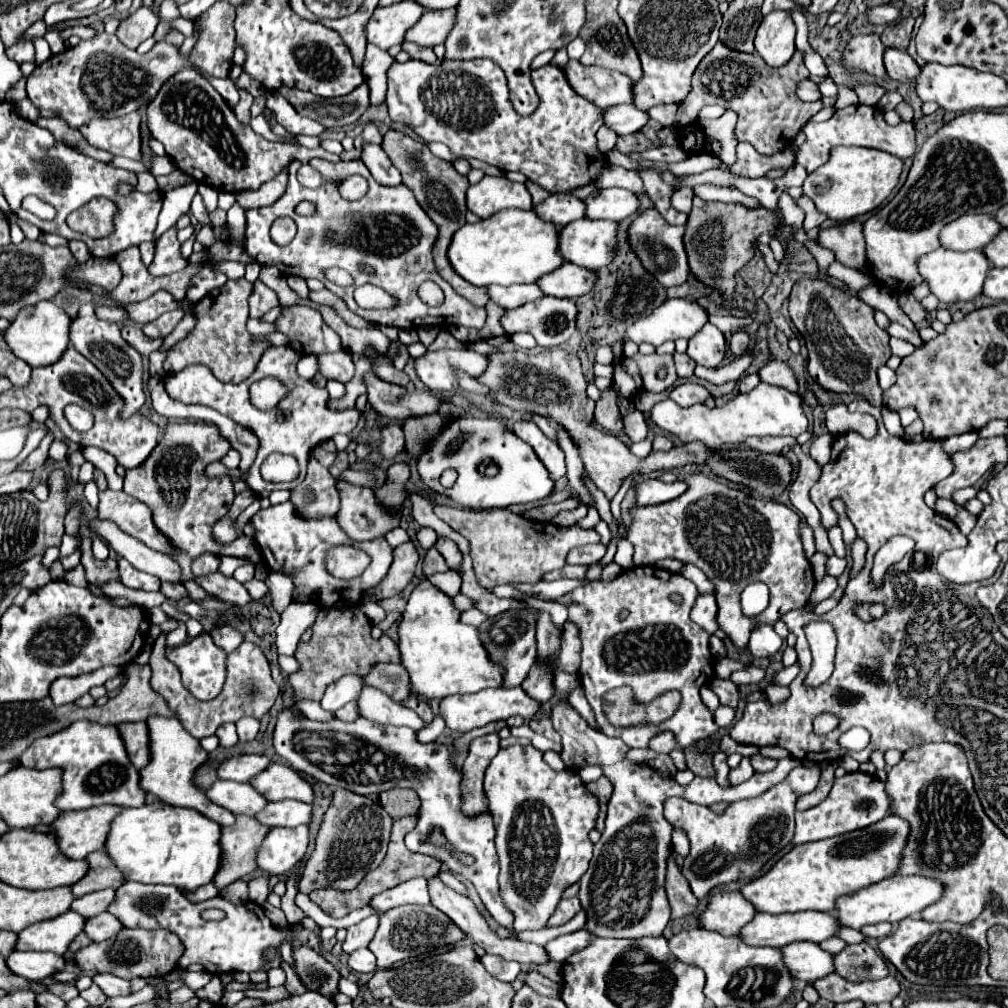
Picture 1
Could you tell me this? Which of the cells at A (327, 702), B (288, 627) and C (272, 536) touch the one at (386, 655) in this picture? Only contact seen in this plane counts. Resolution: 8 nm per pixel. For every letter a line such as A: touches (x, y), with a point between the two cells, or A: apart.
A: touches (338, 681)
B: touches (316, 615)
C: touches (338, 607)

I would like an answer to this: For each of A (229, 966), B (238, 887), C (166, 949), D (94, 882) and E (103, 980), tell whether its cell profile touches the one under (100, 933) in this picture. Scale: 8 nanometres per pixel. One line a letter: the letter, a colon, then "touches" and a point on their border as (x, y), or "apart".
A: touches (115, 917)
B: apart
C: touches (106, 939)
D: apart
E: apart

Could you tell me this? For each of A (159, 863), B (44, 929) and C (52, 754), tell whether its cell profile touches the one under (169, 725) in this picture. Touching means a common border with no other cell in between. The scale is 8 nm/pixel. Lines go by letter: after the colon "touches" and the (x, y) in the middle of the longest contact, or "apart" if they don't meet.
A: touches (173, 804)
B: apart
C: touches (139, 784)

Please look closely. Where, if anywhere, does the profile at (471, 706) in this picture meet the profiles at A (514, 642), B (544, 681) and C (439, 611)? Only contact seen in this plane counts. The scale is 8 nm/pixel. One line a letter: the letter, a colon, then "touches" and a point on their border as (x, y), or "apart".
A: touches (510, 686)
B: touches (531, 697)
C: touches (471, 692)

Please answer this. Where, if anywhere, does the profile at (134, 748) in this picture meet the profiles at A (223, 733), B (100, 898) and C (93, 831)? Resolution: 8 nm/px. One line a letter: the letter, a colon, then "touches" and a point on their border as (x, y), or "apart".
A: apart
B: apart
C: apart

